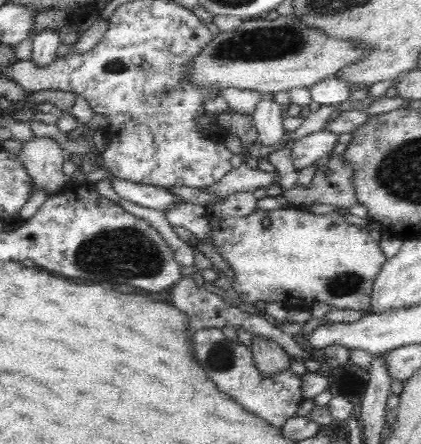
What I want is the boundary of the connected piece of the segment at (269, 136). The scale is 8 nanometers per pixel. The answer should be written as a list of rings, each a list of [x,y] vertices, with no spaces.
[[[265,94],[253,112],[253,124],[257,129],[258,142],[261,146],[273,148],[275,144],[281,142],[281,138],[287,133],[282,127],[284,117],[282,107],[270,101],[269,94]]]

